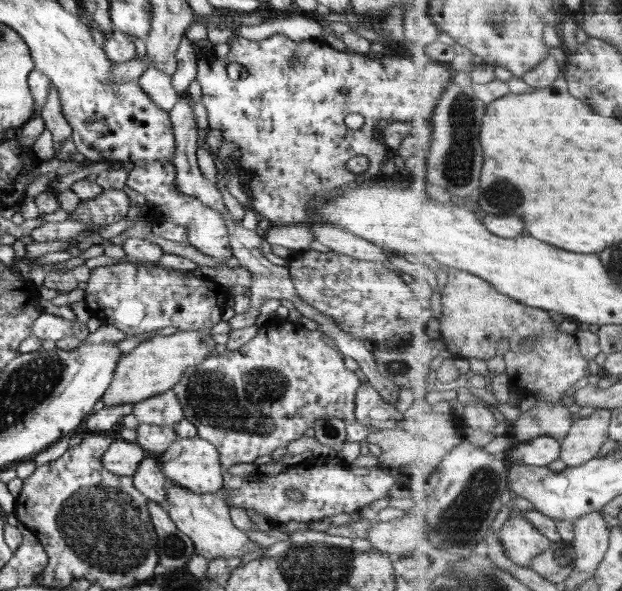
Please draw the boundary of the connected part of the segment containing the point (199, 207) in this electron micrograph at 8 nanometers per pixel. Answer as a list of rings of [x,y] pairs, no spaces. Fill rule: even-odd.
[[[139,160],[134,162],[126,184],[139,192],[150,204],[150,218],[164,217],[188,229],[188,242],[214,261],[226,263],[233,256],[228,229],[222,215],[193,196],[182,194],[174,184],[175,166],[170,160]]]

